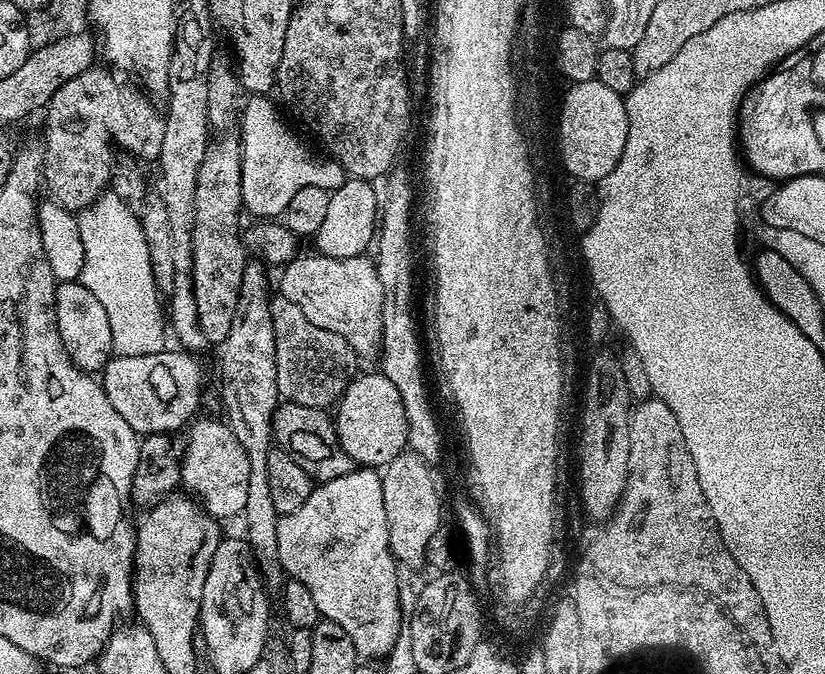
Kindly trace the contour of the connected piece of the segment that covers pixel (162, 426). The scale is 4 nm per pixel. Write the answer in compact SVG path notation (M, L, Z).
M165 348L152 355L113 355L100 373L110 404L139 436L175 432L195 417L200 402L202 368L195 355L174 350Z

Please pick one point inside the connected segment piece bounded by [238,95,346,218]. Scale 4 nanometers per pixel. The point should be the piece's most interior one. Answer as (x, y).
(275, 164)

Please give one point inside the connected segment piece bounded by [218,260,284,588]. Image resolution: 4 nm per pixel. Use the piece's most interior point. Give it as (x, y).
(248, 374)

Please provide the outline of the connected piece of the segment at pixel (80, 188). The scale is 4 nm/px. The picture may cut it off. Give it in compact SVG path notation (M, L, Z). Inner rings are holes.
M93 66L70 78L70 82L62 85L50 98L43 113L42 180L46 188L48 184L52 191L51 199L69 210L87 208L109 187L114 157L111 140L125 153L133 157L141 156L142 159L152 162L159 161L162 150L164 116L161 109L159 112L151 104L153 101L139 87L136 89L123 84L115 71L104 68Z

